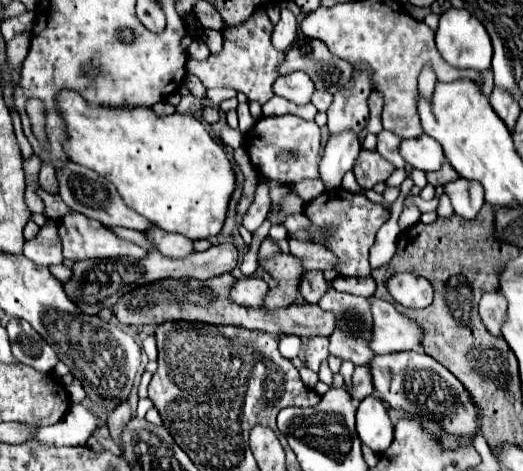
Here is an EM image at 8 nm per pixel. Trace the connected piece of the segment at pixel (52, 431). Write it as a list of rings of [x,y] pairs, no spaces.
[[[72,404],[64,420],[52,426],[38,428],[36,440],[42,444],[52,444],[52,446],[86,444],[88,438],[94,434],[94,430],[100,428],[100,424],[102,424],[100,416],[96,416],[88,406]]]

